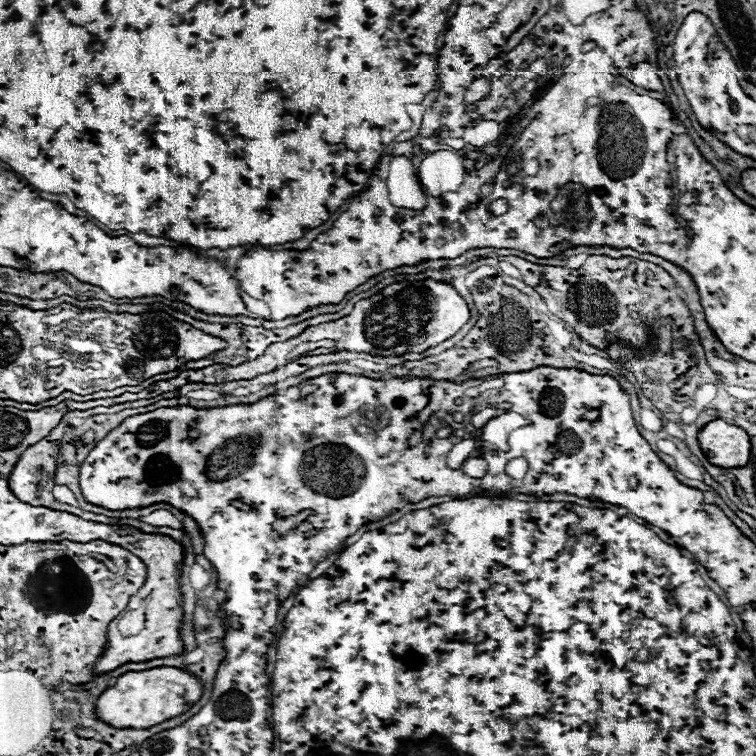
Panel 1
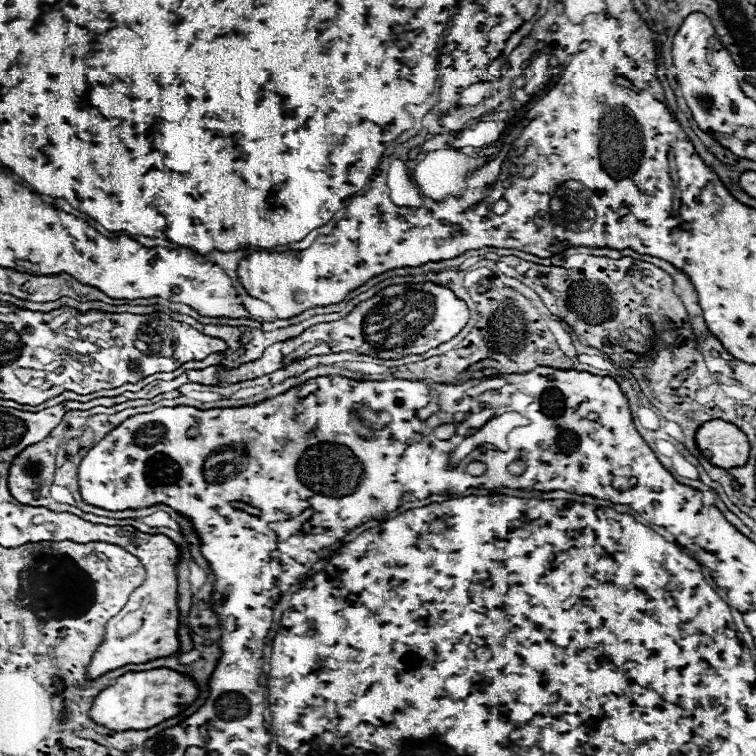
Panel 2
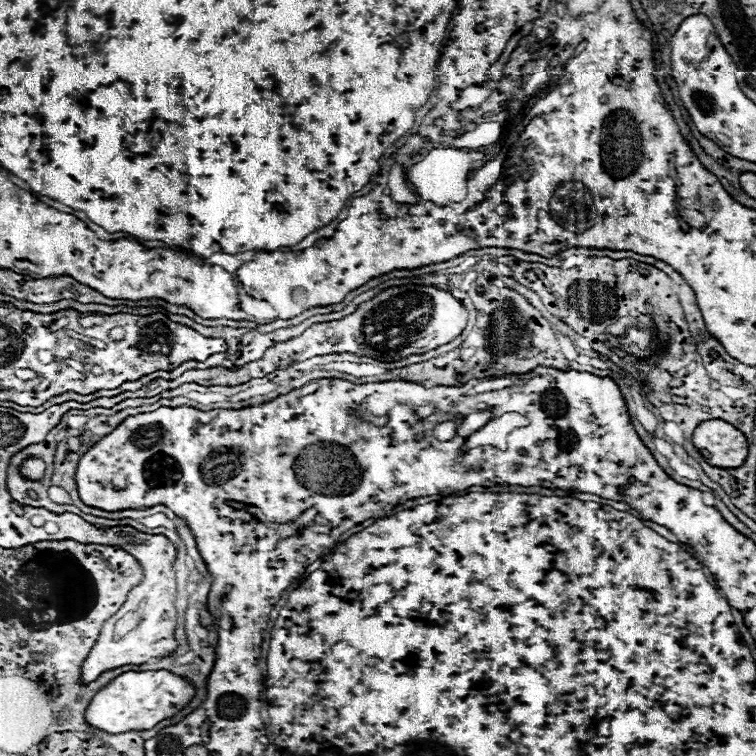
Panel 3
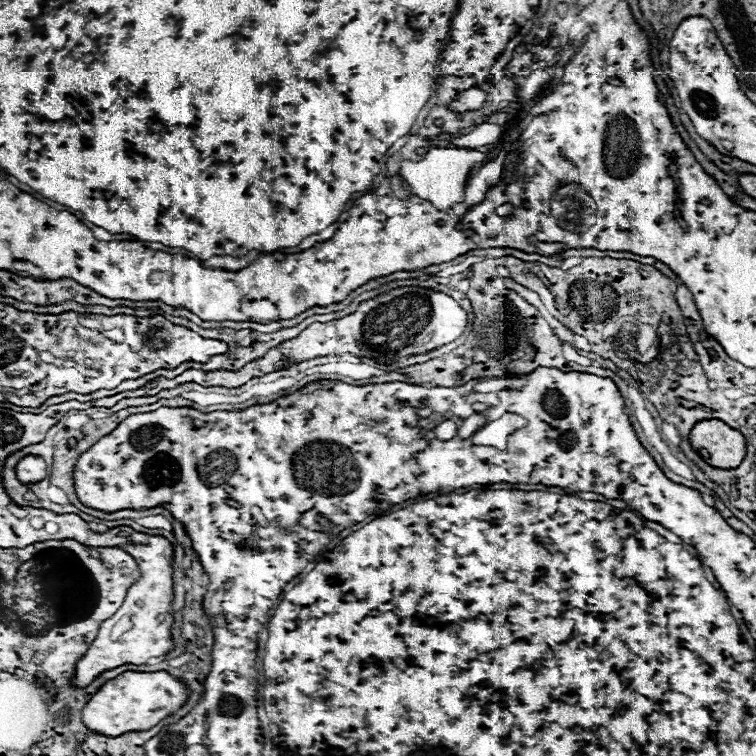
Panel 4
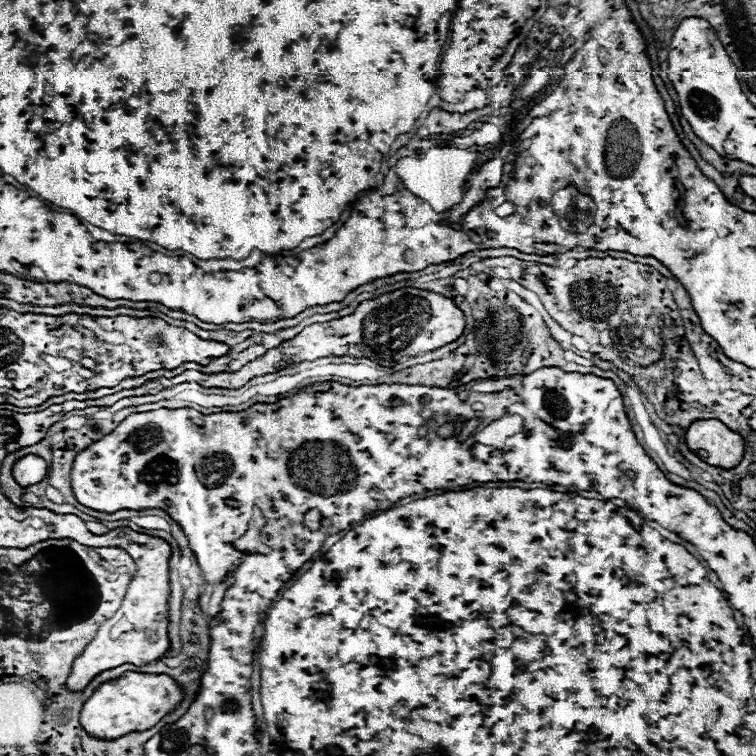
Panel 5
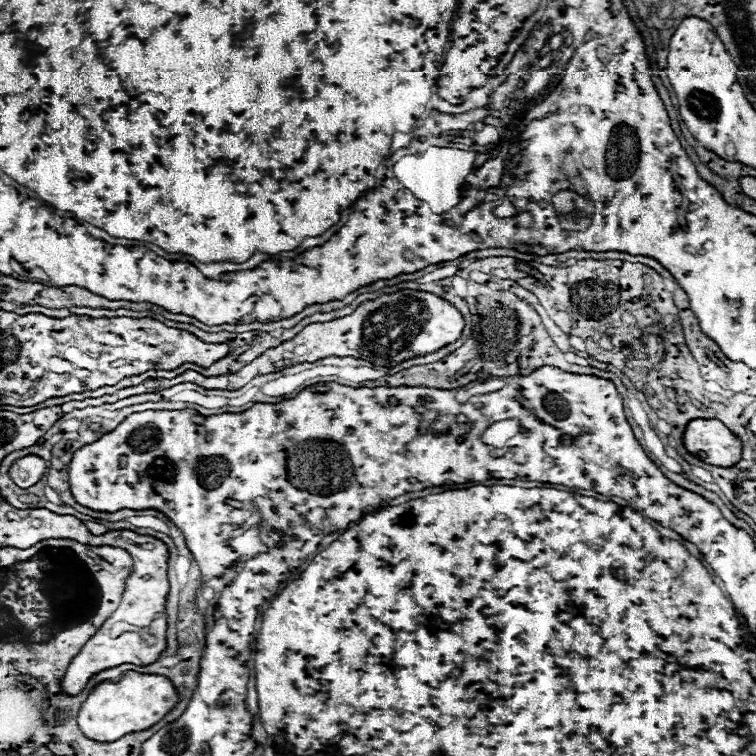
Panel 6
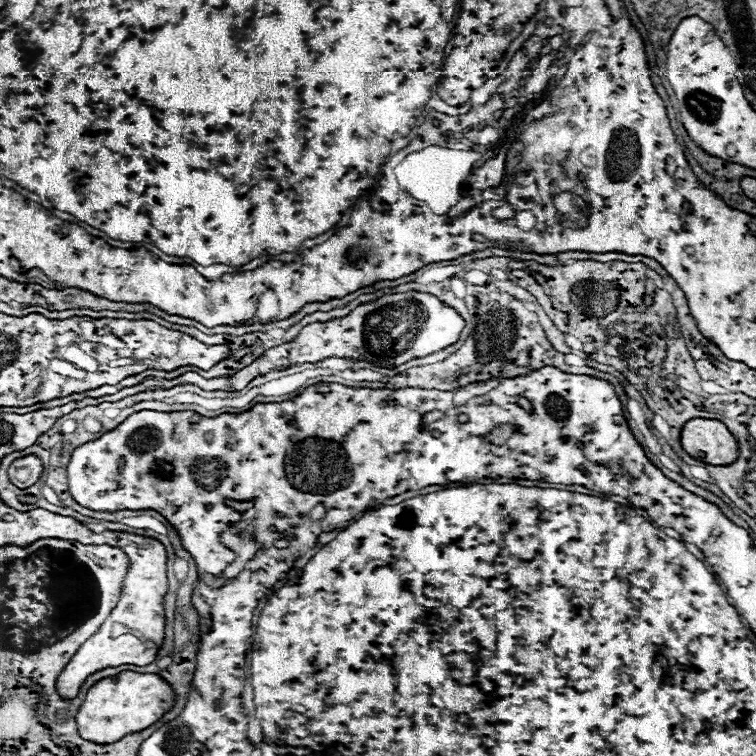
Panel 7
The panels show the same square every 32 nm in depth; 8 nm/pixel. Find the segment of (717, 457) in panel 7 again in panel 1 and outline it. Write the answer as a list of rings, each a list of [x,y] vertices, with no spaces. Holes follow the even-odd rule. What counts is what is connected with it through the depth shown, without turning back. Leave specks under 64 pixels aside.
[[[724,420],[706,424],[698,434],[698,442],[714,466],[740,468],[750,460],[752,444],[748,434],[740,426],[728,424]]]

